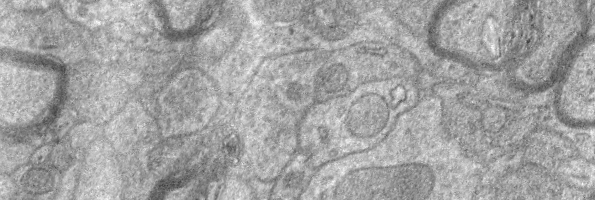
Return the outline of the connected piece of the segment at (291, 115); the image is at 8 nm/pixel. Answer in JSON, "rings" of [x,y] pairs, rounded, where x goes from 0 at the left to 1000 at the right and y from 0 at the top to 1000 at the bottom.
{"rings":[[[509,250],[445,295],[400,505],[388,640],[403,690],[427,875],[434,895],[462,905],[503,750],[501,630],[514,555],[531,510],[529,415],[551,270],[536,250]]]}

